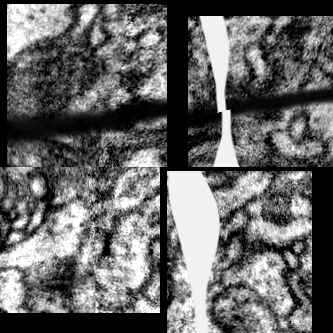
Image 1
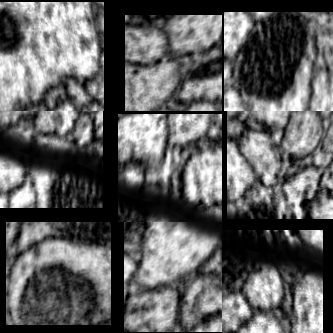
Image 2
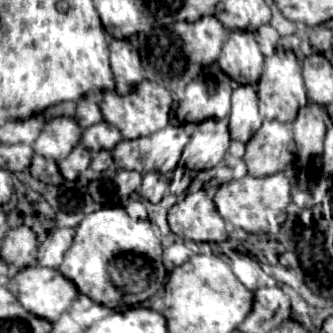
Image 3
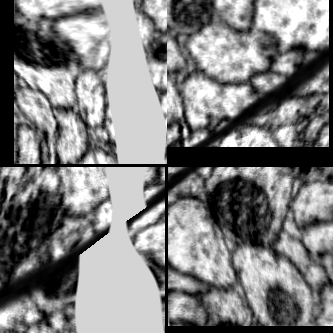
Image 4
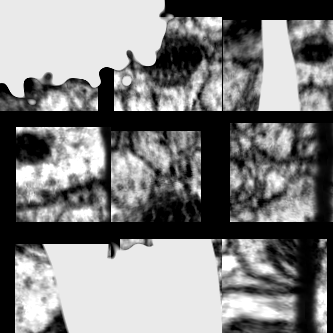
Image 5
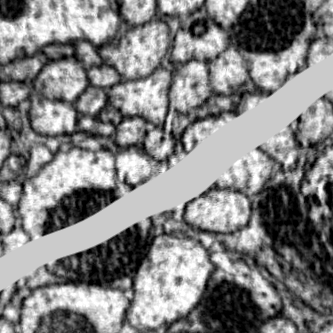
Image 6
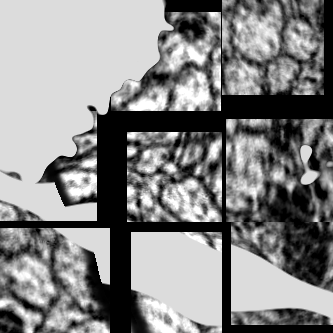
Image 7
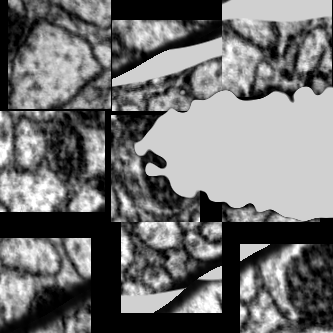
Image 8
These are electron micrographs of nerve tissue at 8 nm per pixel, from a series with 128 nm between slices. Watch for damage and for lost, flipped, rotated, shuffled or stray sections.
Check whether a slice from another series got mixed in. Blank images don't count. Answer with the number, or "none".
1

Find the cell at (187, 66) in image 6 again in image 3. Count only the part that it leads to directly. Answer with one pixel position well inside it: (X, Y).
(210, 142)

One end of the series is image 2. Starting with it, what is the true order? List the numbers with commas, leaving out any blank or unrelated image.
2, 6, 5, 4, 8, 7, 3

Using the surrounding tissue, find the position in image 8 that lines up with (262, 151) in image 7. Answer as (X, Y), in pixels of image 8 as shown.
(256, 59)

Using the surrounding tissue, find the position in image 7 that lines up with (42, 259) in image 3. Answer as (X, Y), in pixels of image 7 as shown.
(40, 253)

